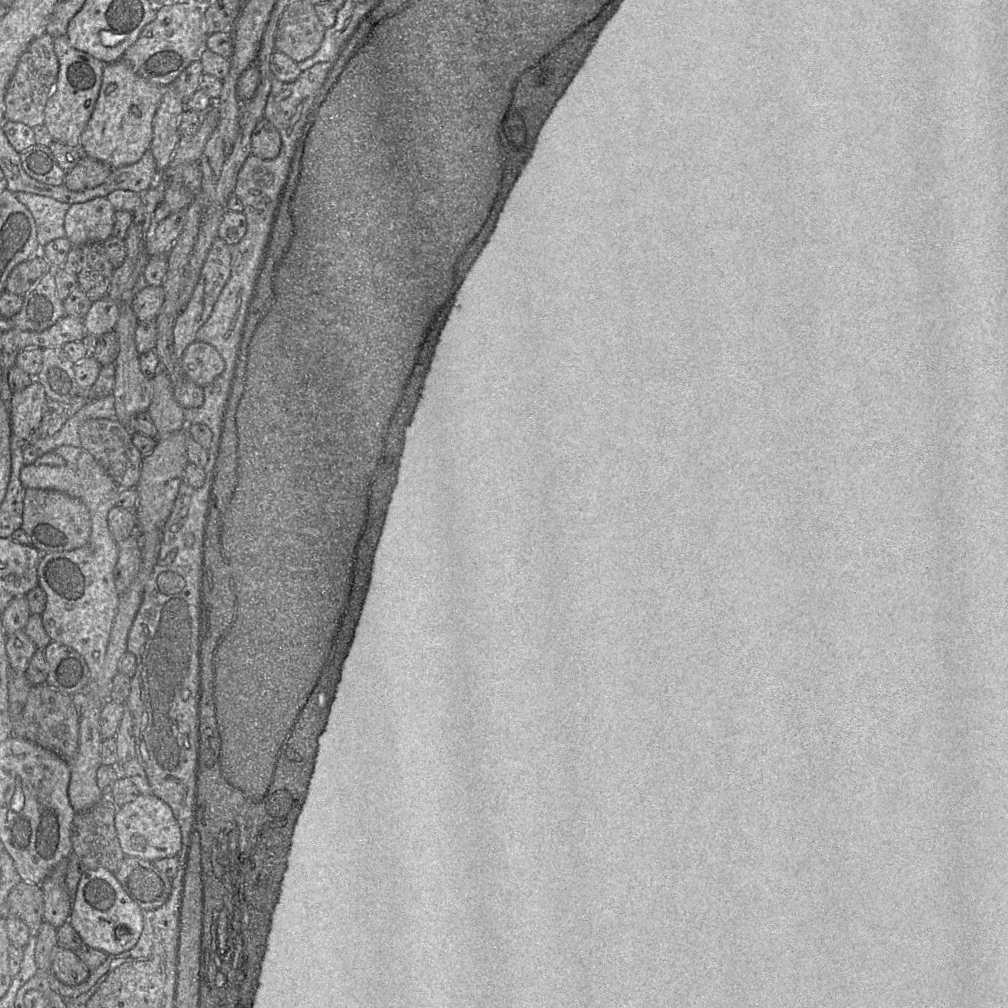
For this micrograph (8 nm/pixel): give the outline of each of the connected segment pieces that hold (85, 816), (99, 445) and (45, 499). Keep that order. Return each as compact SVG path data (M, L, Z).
M103 797L93 807L75 814L71 833L72 853L78 856L86 869L105 868L114 872L125 857L115 829L117 808L110 797Z
M89 419L79 428L81 448L94 459L112 477L121 489L135 488L141 472L143 456L132 442L132 431L117 419Z
M25 488L23 500L23 520L20 527L30 538L31 545L41 553L71 551L85 546L90 539L90 513L82 499L71 497L56 490Z

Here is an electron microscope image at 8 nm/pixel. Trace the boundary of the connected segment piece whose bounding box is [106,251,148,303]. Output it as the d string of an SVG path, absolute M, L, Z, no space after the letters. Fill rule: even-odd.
M143 251L135 258L126 260L114 270L106 296L121 303L126 291L137 291L144 284L143 272L148 255Z

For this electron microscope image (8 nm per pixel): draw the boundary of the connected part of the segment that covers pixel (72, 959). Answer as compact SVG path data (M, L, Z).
M59 945L51 953L51 971L62 983L70 986L81 984L90 974L74 951Z

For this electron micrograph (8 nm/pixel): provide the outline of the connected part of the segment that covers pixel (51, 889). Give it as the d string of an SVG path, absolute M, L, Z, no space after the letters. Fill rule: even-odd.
M66 876L47 877L40 884L44 898L43 919L55 928L69 921L71 912L72 899L66 887L65 878Z

